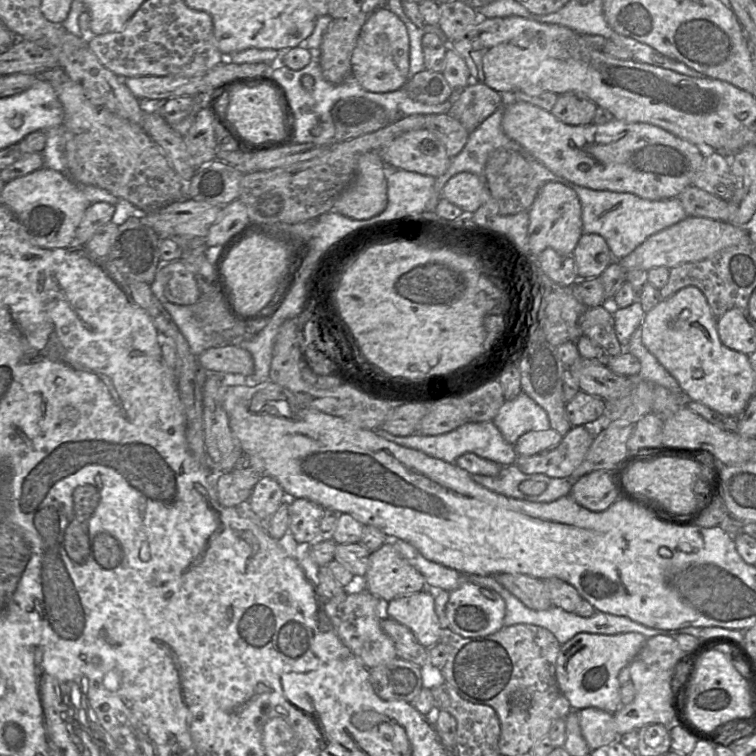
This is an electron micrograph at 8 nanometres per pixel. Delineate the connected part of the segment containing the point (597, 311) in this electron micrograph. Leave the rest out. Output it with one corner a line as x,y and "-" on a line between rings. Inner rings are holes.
603,305
585,309
580,316
580,329
582,335
598,343
611,357
623,352
616,337
613,315

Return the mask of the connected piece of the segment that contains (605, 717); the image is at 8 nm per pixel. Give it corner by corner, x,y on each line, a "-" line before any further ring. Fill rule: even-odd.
587,707
579,710
578,716
583,738
590,750
608,746
618,740
613,713
596,707

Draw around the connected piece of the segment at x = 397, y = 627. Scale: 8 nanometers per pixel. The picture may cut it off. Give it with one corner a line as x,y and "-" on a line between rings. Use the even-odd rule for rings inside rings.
388,617
381,618
380,625
382,630
394,642
397,657
412,662
419,667
430,663
428,648
425,648
416,639
408,627

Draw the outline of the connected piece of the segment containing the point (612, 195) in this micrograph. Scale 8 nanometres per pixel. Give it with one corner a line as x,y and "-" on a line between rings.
531,159
531,166
542,184
559,182
572,188
577,193
582,210
583,233
602,236
606,240
614,260
621,260
628,256
650,236
688,217
682,203
677,197
653,201
631,193
593,190
555,175
537,160

